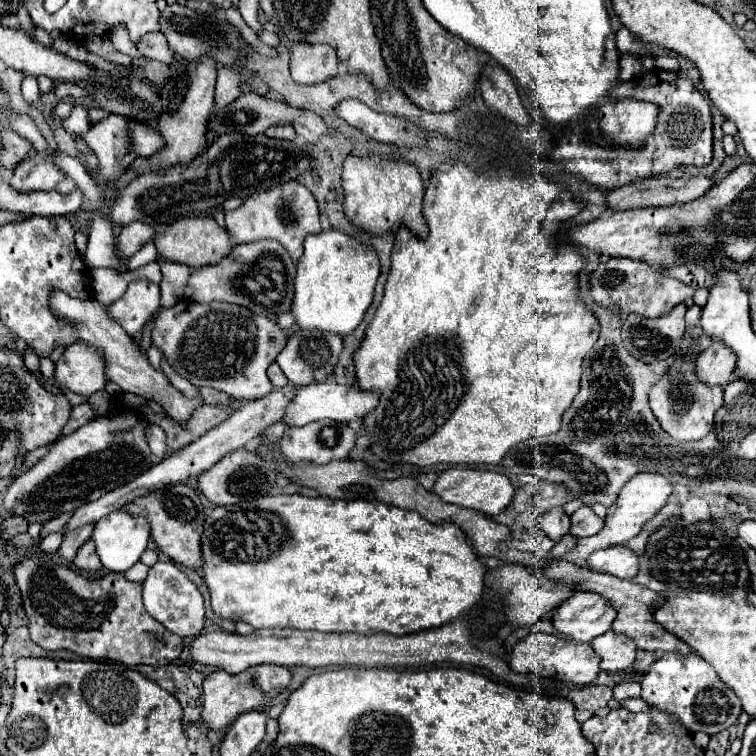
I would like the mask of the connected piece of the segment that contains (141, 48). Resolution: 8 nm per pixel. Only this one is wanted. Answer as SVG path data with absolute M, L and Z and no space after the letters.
M148 32L144 38L140 38L140 42L136 44L138 52L146 58L152 58L152 60L160 60L160 62L166 62L166 64L172 64L174 60L174 54L170 48L166 48L166 40L160 32Z

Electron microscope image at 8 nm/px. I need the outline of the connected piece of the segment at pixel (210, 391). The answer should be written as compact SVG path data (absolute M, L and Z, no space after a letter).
M198 388L200 390L200 396L204 398L206 404L228 404L228 396L224 396L224 392L216 392L214 388Z

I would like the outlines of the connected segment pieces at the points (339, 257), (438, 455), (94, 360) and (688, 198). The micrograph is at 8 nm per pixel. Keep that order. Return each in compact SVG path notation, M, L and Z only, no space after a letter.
M338 230L312 234L304 240L304 254L298 260L290 312L302 330L322 330L346 336L362 322L372 304L378 276L380 262L374 250L356 244L350 236Z
M348 156L344 162L344 172L342 172L344 216L350 220L350 224L354 224L358 230L370 236L382 236L388 232L396 232L400 228L396 232L396 240L392 248L392 270L386 282L384 298L380 302L380 308L376 310L372 324L366 330L366 336L360 348L354 354L358 388L380 392L378 406L362 418L364 432L370 438L370 450L390 466L394 464L414 464L414 466L500 464L506 452L514 448L516 444L530 438L556 434L562 424L562 414L570 408L574 396L578 394L582 362L598 340L600 324L594 312L588 306L580 304L578 290L576 290L576 284L578 284L576 276L584 268L584 260L570 246L554 246L550 240L550 236L558 232L562 222L574 218L580 212L582 202L574 198L568 190L564 190L560 184L548 182L546 178L520 178L520 176L514 176L508 168L490 168L484 174L488 176L480 176L478 172L468 170L462 164L454 164L454 166L443 164L430 178L426 198L424 198L422 178L418 170L410 164L380 160L380 158L358 158L358 156Z
M74 342L64 350L62 358L56 362L54 382L82 398L90 398L106 384L104 362L92 346Z
M656 176L638 180L634 184L614 188L606 192L606 210L634 210L648 206L672 206L698 200L712 188L712 180L704 176L696 178L672 178Z

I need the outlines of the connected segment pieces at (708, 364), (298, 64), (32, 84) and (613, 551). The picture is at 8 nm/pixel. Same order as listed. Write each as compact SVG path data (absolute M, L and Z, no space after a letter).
M710 344L704 352L694 358L694 372L696 378L706 386L722 386L732 376L736 358L724 344Z
M292 44L290 72L298 84L320 84L338 74L338 60L334 48L328 44Z
M26 76L26 78L22 80L22 96L24 96L24 100L26 100L26 102L30 102L30 104L34 104L34 102L38 102L38 100L42 98L36 78Z
M610 546L598 552L592 552L588 566L596 572L606 572L622 580L630 580L638 572L638 558L632 550L624 546Z

